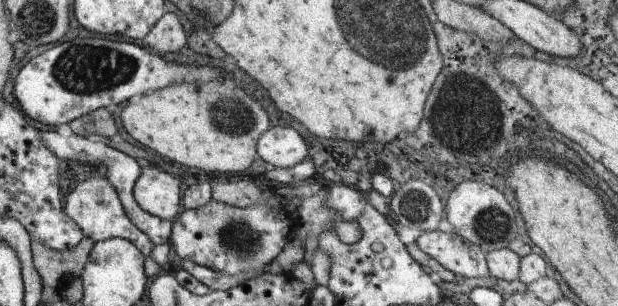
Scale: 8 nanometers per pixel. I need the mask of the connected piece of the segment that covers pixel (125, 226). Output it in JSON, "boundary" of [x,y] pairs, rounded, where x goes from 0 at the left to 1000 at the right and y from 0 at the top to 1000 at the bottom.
{"boundary":[[[165,562],[139,582],[136,595],[129,595],[107,650],[107,693],[113,712],[133,745],[138,771],[144,771],[154,794],[163,794],[175,781],[194,775],[209,788],[215,788],[218,801],[236,837],[246,837],[249,791],[243,784],[243,771],[236,771],[222,735],[210,719],[209,703],[202,693],[196,644],[191,641],[189,618],[172,588],[172,575]]]}

